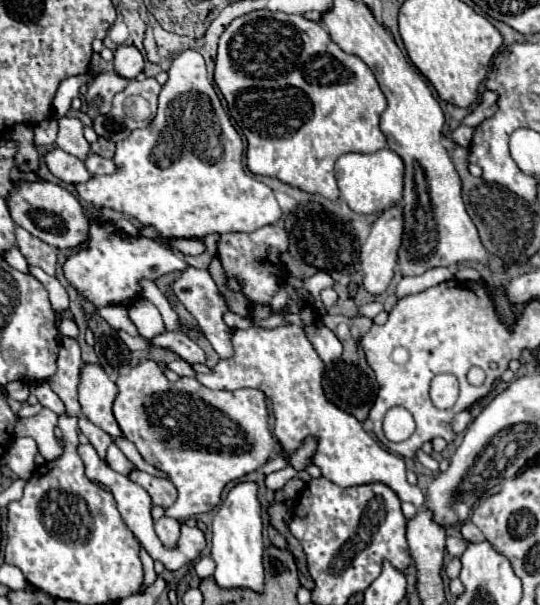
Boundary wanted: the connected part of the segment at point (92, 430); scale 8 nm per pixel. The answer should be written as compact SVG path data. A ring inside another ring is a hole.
M80 415L80 419L78 419L78 427L90 439L90 443L94 445L94 449L98 451L98 455L104 459L104 453L106 453L108 445L112 443L112 437L106 435L106 431L102 431L98 425L90 423L90 419L86 419L84 415Z

